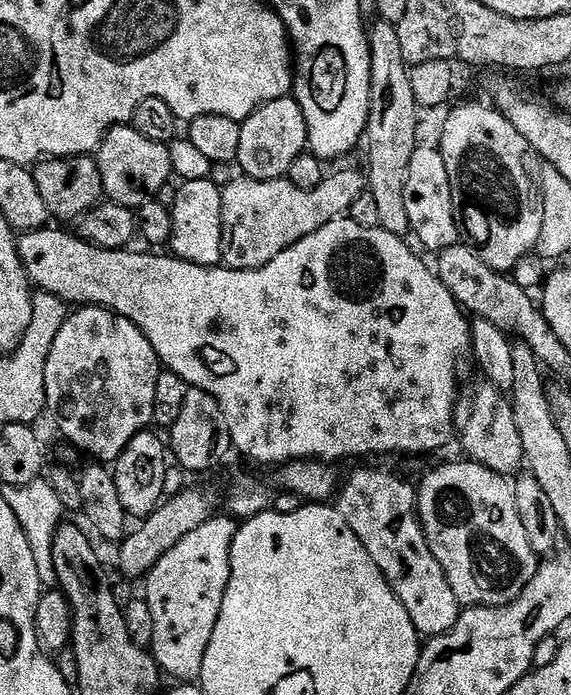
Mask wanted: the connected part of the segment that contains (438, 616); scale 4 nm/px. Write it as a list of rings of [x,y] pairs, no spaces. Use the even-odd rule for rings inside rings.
[[[358,468],[348,476],[348,481],[338,488],[338,507],[342,518],[366,546],[370,558],[384,572],[394,594],[406,606],[410,622],[414,622],[421,637],[441,636],[458,622],[462,605],[450,590],[450,582],[438,566],[434,554],[424,537],[418,515],[418,492],[400,476],[382,468]]]

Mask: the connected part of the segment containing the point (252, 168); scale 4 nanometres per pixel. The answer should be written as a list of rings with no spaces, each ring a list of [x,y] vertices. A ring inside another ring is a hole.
[[[295,97],[274,99],[254,111],[241,123],[239,152],[236,159],[241,173],[252,180],[272,181],[287,177],[294,160],[305,153],[308,127]]]

